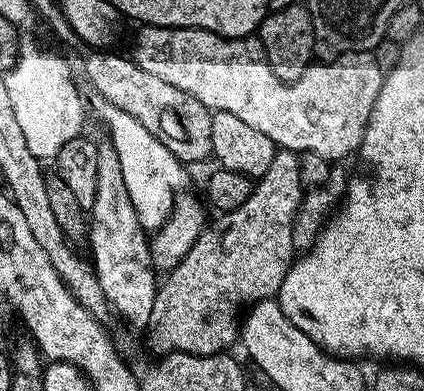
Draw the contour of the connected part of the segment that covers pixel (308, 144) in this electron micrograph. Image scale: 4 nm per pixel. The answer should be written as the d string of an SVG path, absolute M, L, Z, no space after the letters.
M149 27L139 28L136 40L132 43L130 57L146 73L159 77L174 89L198 97L208 110L234 113L234 117L246 121L253 129L266 133L277 148L297 153L318 153L318 157L329 161L347 160L347 155L355 156L359 152L374 101L384 84L385 72L380 70L375 54L367 51L349 51L343 55L329 58L328 63L313 62L298 77L298 81L284 83L278 78L264 52L259 38L245 37L231 39L201 27Z

